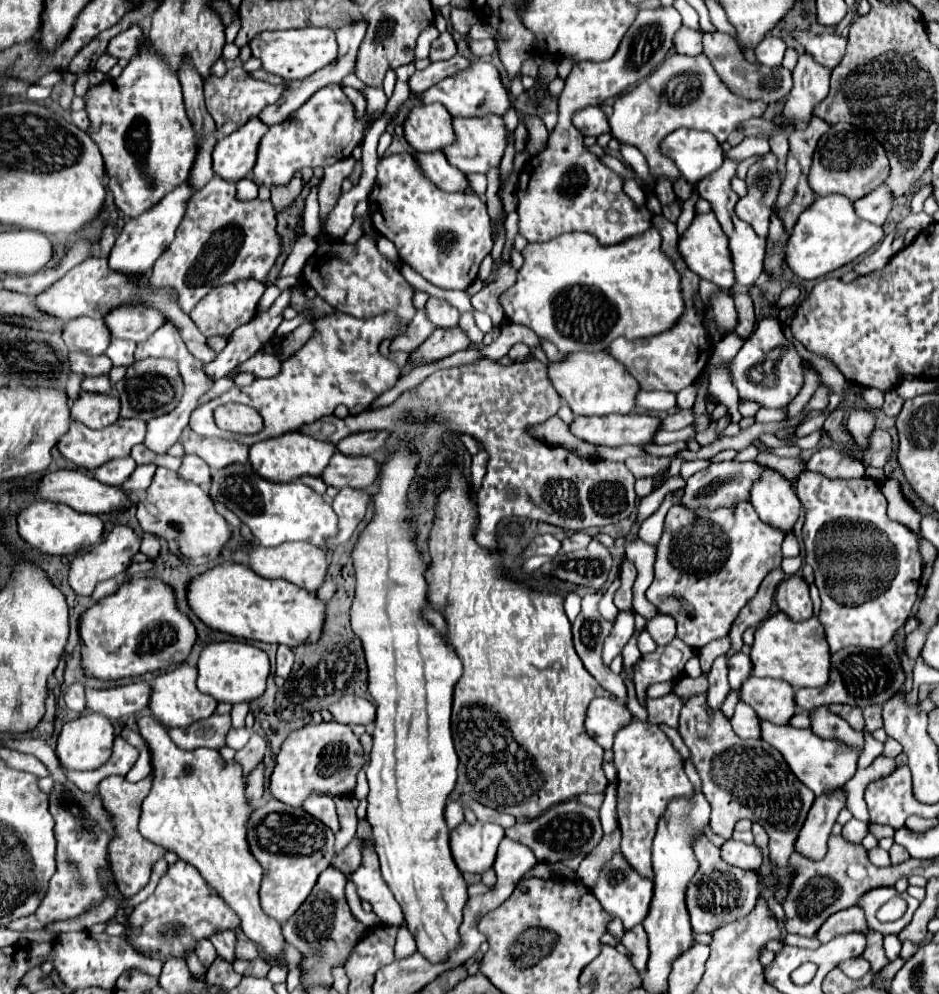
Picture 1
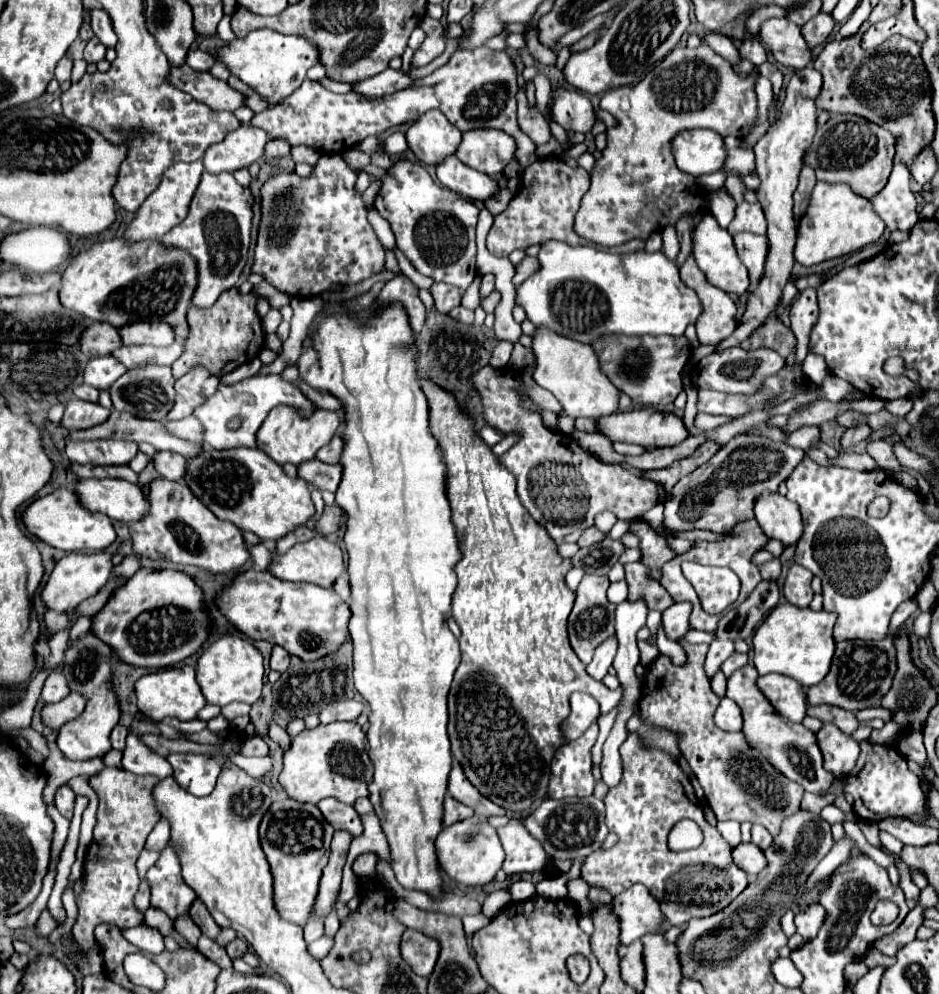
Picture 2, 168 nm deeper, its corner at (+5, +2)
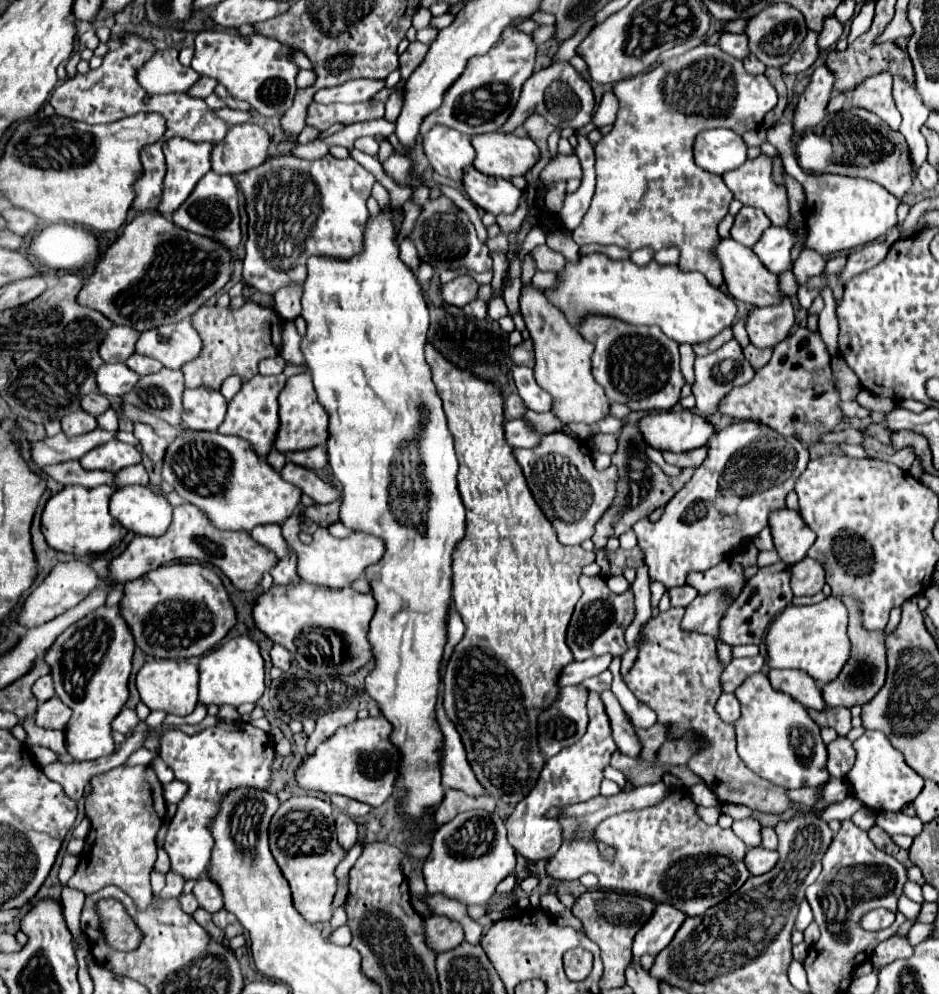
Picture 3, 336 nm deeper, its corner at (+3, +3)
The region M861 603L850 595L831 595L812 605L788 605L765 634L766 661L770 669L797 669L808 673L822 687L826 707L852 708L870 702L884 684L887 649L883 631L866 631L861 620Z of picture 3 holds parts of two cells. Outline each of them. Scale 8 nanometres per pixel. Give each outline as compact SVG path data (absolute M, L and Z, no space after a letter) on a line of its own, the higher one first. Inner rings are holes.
M831 595L812 605L788 605L765 634L767 665L802 670L824 687L837 678L851 655L848 626L849 613L840 596Z
M841 595L840 597L849 613L847 633L853 647L847 664L835 680L822 687L822 694L826 707L843 706L850 709L857 704L860 706L867 704L882 688L887 671L887 649L883 631L865 630L861 620L861 603L850 595Z

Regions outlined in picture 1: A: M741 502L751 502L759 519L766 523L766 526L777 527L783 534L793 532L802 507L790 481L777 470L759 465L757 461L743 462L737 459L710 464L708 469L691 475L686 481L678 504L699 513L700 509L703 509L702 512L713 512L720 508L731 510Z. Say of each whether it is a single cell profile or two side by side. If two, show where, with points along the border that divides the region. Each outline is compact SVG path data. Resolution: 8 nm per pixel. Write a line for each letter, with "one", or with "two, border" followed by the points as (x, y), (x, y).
A: two, border (766, 468), (750, 488), (750, 501)

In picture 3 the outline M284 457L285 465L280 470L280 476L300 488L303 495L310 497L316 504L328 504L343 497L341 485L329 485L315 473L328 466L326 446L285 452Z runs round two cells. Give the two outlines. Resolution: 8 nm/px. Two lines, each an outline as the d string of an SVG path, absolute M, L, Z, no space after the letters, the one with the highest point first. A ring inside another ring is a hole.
M316 446L307 450L285 452L285 461L290 461L300 467L316 471L328 466L326 446Z
M285 461L285 465L280 470L280 476L286 482L294 484L303 495L310 497L316 504L328 504L343 497L341 485L332 486L321 480L315 471L300 467L290 461Z

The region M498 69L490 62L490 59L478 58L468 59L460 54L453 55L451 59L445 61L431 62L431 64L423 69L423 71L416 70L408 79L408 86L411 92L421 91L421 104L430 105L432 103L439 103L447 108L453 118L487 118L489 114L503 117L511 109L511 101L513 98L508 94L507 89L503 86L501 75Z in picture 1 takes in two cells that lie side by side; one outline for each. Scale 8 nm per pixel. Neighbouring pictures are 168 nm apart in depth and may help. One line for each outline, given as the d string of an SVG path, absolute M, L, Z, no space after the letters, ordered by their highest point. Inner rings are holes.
M460 54L453 55L451 59L445 61L431 62L431 64L423 69L416 70L408 79L408 86L411 92L424 91L426 88L432 87L447 77L455 75L458 71L462 71L469 67L471 59L465 58Z
M471 59L469 67L458 71L455 75L442 79L436 85L421 91L421 104L439 103L447 108L453 118L487 118L489 114L503 117L511 109L513 98L503 86L498 69L490 59Z

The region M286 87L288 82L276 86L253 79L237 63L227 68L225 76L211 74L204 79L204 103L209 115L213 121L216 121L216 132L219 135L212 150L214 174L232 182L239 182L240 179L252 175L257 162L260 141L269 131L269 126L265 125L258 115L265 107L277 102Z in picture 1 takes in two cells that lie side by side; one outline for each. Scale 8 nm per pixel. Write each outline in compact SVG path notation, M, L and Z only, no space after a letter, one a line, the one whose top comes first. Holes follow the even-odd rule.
M234 63L227 68L225 76L211 74L203 81L204 103L213 121L216 121L216 132L219 137L230 135L238 131L239 127L245 125L249 119L254 118L265 109L279 100L279 97L288 87L288 82L284 85L276 86L258 79L253 79L242 66Z
M259 116L249 119L238 131L218 137L212 150L212 168L221 179L239 182L252 175L263 136L269 131Z

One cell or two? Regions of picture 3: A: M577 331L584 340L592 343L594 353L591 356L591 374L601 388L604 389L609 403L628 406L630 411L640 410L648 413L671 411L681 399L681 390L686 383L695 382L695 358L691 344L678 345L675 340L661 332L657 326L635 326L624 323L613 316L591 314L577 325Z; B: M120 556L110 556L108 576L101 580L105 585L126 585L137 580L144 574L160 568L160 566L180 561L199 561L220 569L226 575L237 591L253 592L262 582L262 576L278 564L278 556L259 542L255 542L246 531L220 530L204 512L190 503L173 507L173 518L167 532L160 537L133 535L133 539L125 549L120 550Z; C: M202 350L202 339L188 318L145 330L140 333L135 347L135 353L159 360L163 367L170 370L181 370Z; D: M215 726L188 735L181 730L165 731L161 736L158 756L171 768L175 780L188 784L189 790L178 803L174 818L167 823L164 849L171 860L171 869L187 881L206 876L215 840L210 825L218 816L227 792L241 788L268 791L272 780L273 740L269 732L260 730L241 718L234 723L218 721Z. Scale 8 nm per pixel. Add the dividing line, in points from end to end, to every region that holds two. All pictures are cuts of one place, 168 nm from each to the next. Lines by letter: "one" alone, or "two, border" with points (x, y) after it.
A: two, border (679, 345), (680, 371), (687, 382)
B: one
C: one
D: one

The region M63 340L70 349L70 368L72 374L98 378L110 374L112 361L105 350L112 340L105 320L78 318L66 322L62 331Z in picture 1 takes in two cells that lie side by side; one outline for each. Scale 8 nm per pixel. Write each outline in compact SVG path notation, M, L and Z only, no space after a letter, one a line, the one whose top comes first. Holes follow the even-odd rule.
M78 318L66 322L62 337L71 353L91 356L104 355L112 340L105 320L93 318Z
M72 352L69 356L72 374L80 374L83 377L92 376L98 378L101 375L110 374L112 361L107 355L91 356L84 353Z

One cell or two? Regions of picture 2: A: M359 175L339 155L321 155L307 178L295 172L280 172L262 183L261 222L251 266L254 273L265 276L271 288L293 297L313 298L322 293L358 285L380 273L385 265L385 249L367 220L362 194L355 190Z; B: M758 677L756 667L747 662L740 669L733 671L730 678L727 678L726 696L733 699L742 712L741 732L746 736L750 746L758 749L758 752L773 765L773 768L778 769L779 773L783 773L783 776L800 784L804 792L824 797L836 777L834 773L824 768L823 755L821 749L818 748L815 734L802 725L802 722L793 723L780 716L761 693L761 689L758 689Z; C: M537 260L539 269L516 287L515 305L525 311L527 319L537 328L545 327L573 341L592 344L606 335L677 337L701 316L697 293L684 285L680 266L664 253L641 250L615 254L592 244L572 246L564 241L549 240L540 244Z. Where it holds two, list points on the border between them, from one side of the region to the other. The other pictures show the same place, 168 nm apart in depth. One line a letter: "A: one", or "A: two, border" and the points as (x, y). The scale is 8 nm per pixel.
A: one
B: one
C: one

